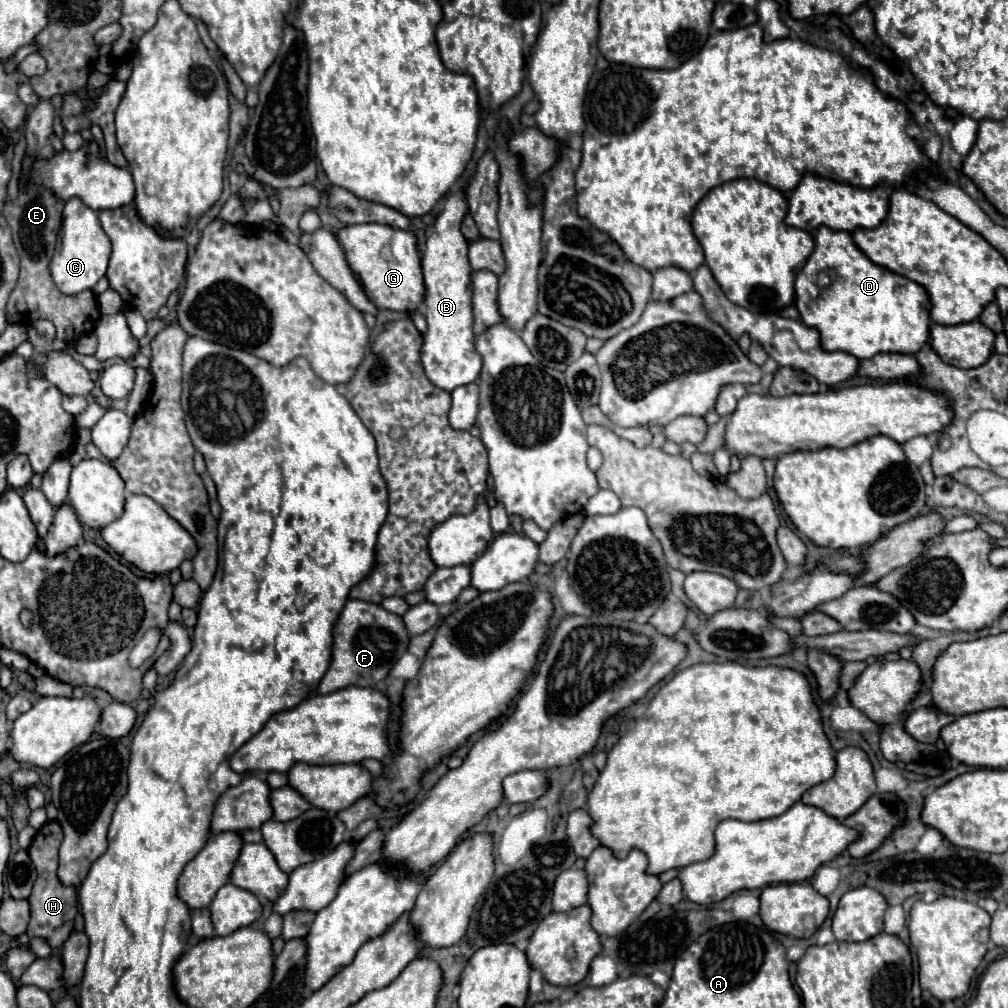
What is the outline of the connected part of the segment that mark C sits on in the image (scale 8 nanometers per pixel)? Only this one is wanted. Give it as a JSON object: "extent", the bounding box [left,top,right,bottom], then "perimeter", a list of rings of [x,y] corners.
{"extent":[50,198,110,294],"perimeter":[[[70,198],[64,204],[55,250],[50,272],[54,284],[64,294],[78,294],[82,290],[90,290],[106,274],[110,258],[110,240],[98,224],[98,214],[92,208],[88,208],[80,198]]]}

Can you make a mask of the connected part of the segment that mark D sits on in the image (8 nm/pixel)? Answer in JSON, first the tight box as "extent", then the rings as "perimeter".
{"extent":[796,228,930,360],"perimeter":[[[820,228],[814,240],[814,252],[796,276],[796,308],[802,314],[802,322],[820,332],[822,348],[830,352],[850,352],[860,360],[872,358],[880,352],[916,354],[930,336],[930,296],[924,286],[874,264],[854,244],[850,232]]]}

